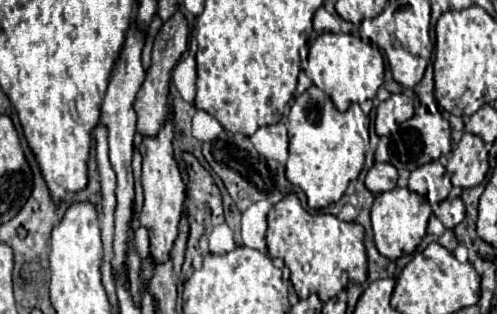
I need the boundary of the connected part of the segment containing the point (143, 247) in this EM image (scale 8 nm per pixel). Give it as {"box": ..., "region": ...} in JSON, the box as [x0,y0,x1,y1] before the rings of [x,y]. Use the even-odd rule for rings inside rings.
{"box":[135,227,149,259],"region":[[[139,227],[139,229],[135,231],[135,243],[137,243],[139,255],[145,259],[147,253],[149,253],[149,233],[147,233],[145,227]]]}

